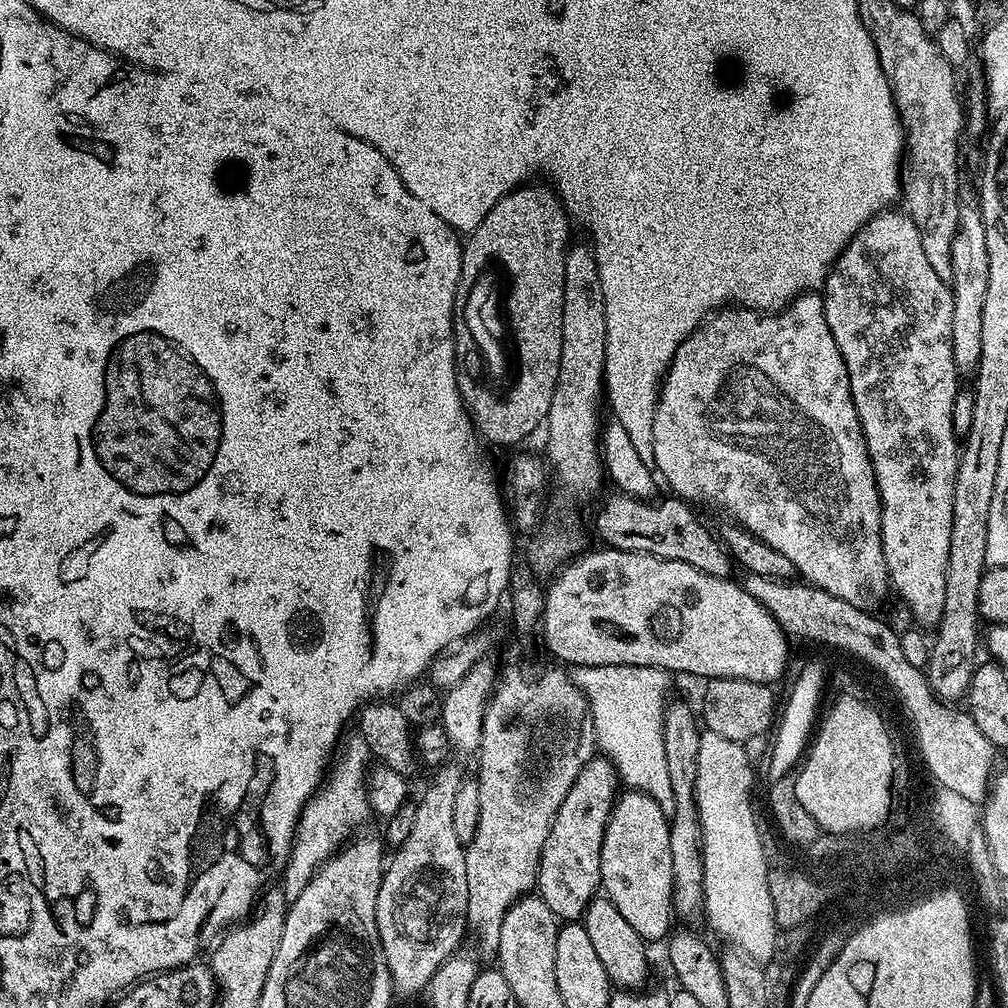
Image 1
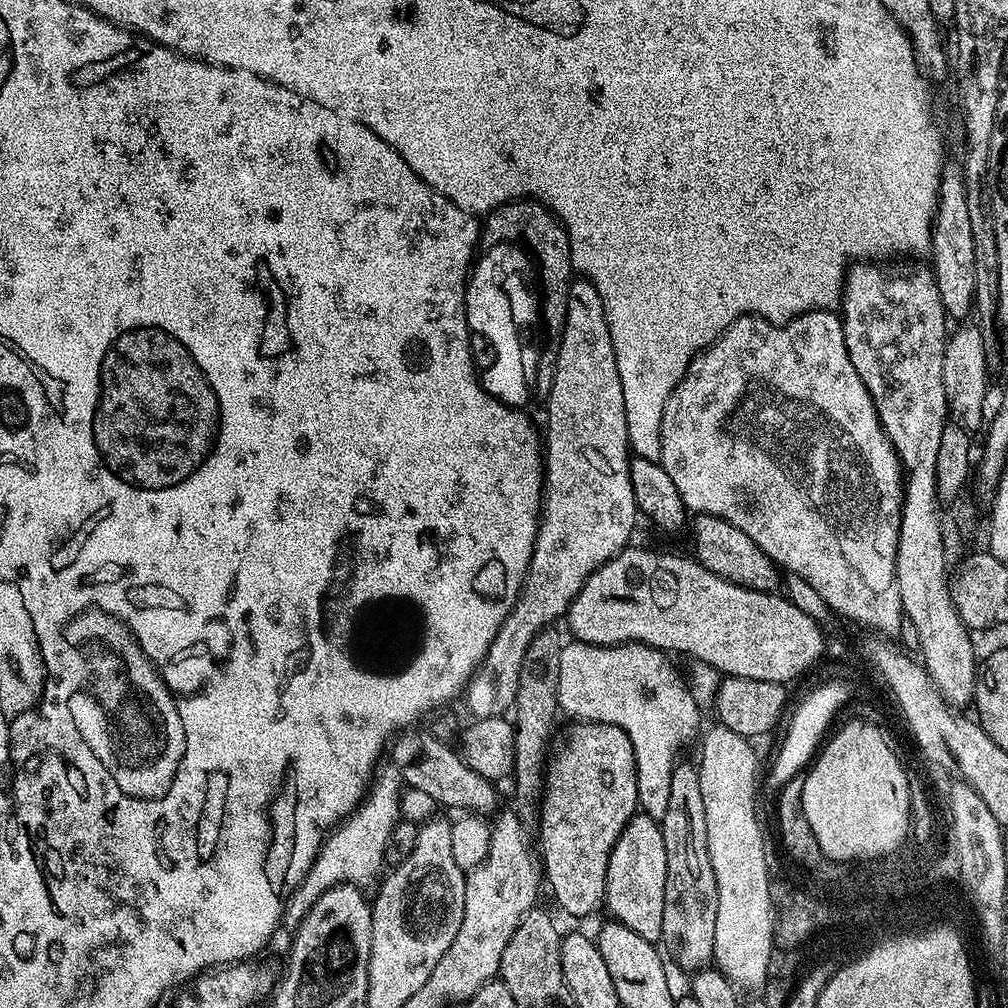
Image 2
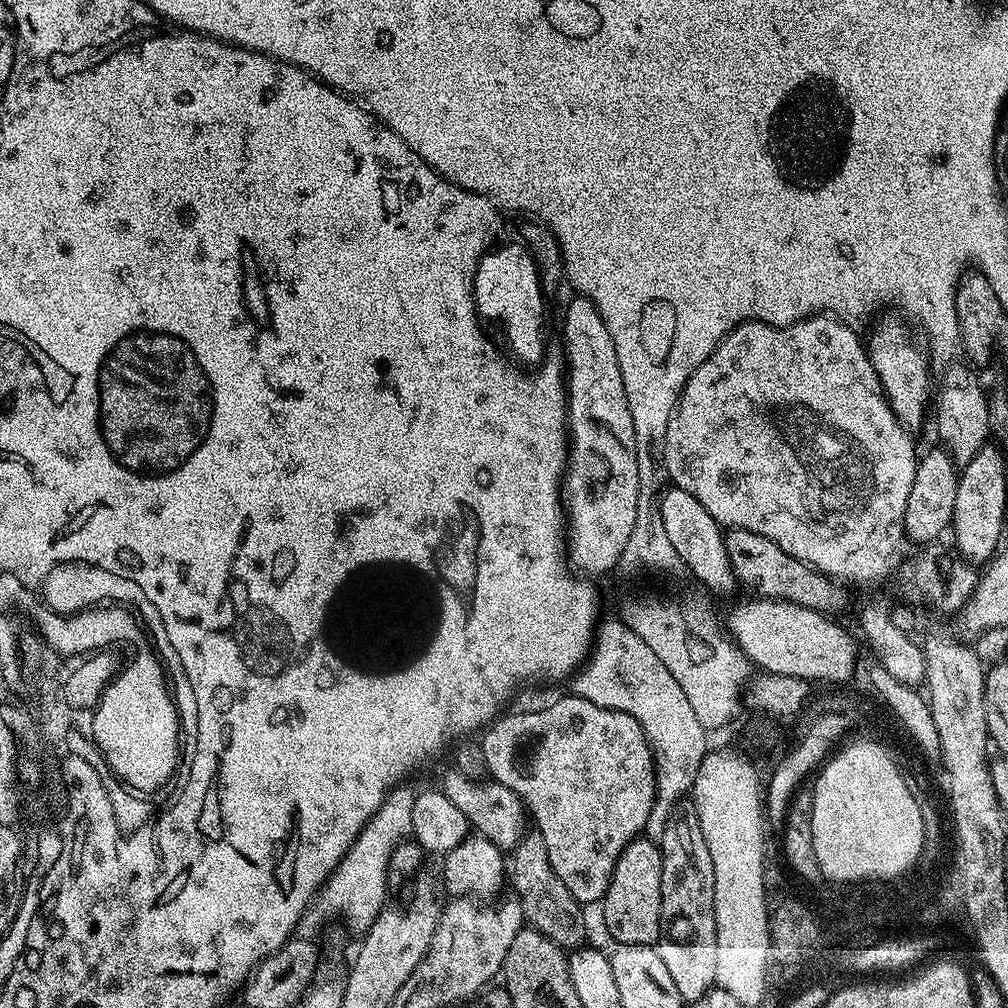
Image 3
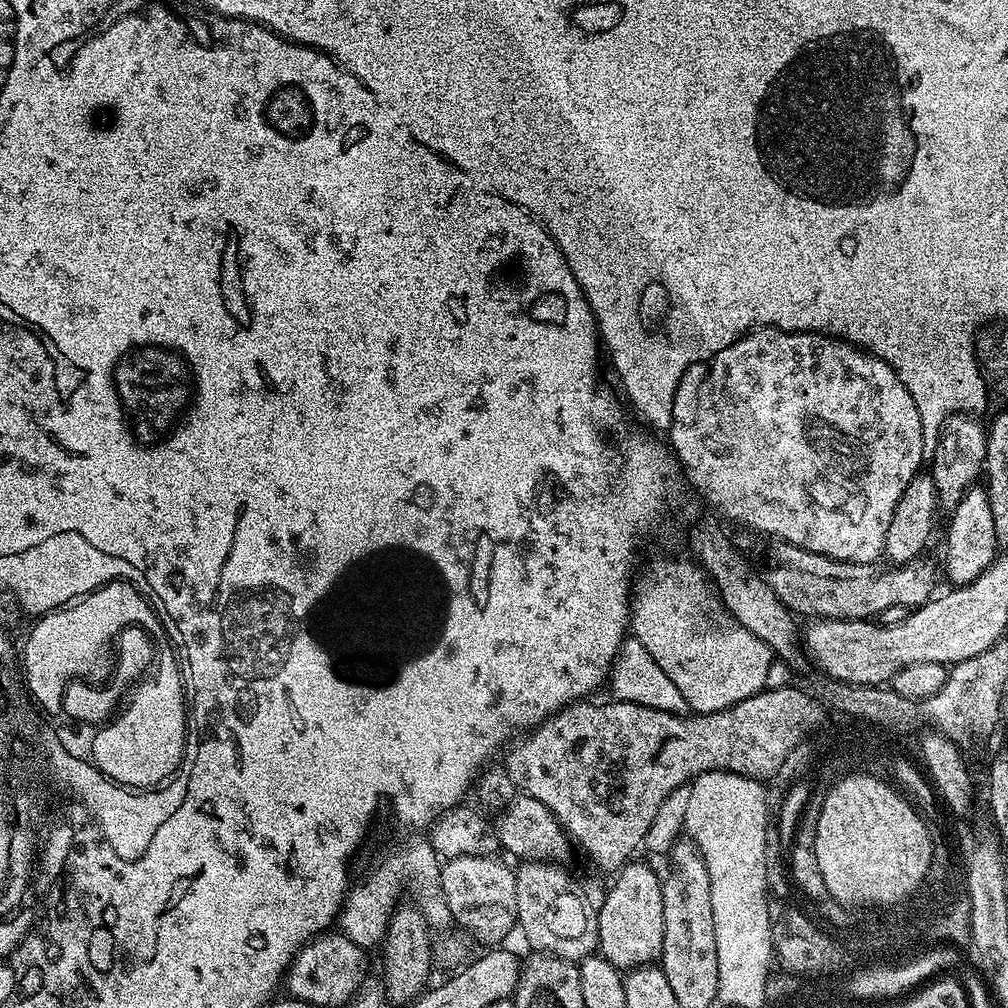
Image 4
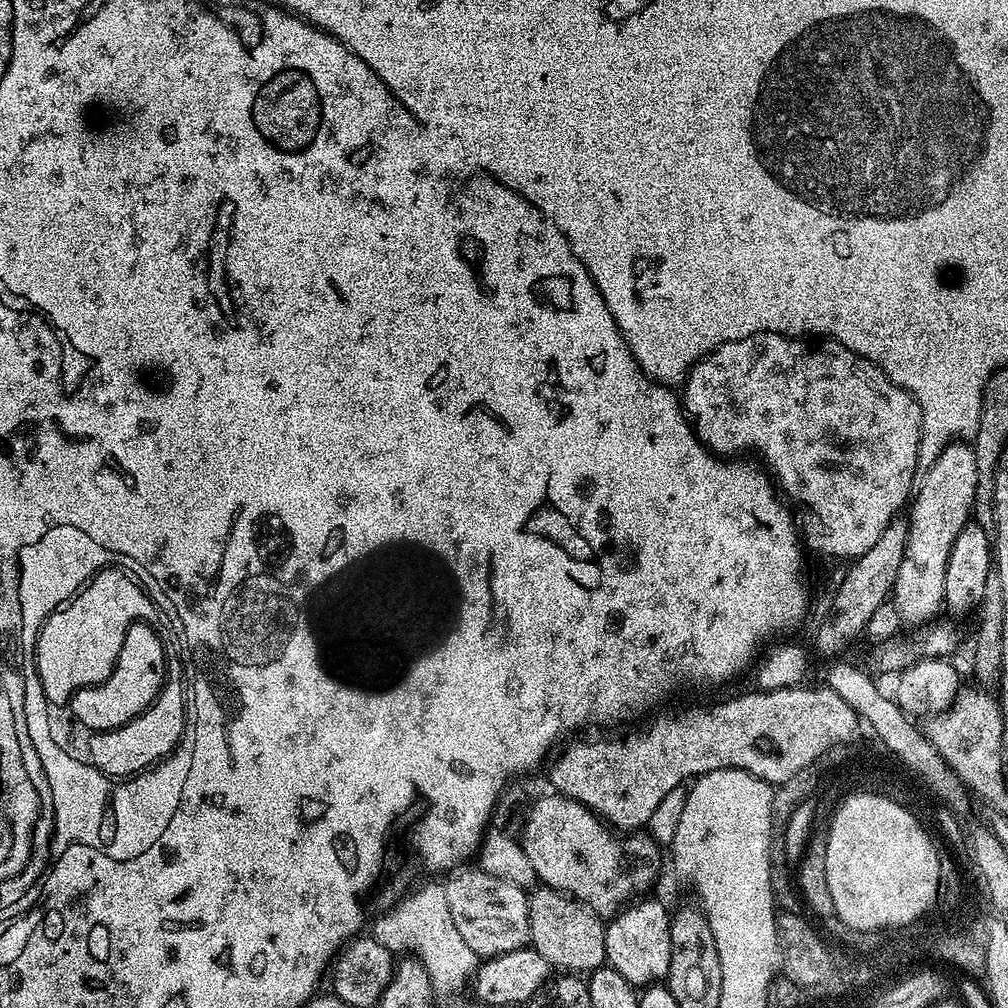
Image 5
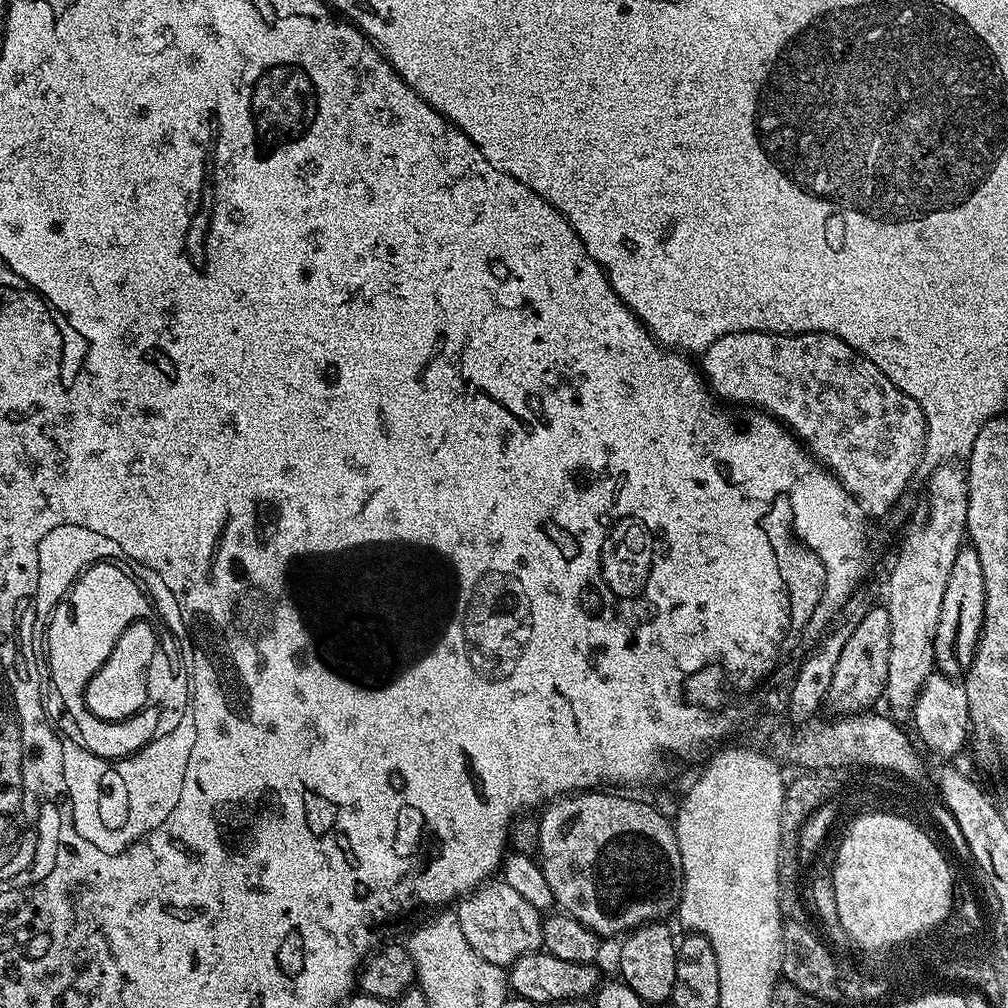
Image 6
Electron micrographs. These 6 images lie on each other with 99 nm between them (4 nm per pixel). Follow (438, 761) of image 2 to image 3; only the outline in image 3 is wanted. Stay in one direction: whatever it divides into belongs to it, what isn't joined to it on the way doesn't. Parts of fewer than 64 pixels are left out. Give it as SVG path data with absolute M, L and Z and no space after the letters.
M449 770L444 776L442 790L462 814L466 814L471 831L484 836L501 850L512 850L523 838L526 831L526 809L520 803L518 794L491 778L471 780L457 770Z

